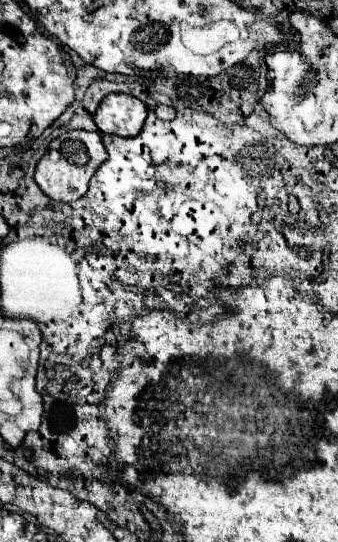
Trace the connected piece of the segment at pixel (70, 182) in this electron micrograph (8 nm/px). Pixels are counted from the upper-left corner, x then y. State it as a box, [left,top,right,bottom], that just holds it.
[35,131,107,203]

